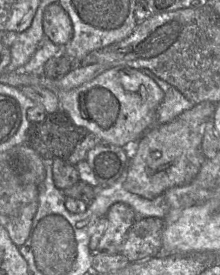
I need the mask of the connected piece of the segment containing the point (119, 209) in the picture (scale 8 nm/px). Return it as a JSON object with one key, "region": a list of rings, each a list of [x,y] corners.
{"region":[[[115,203],[107,215],[107,228],[101,237],[96,252],[118,254],[123,241],[138,216],[135,211],[124,203]]]}

